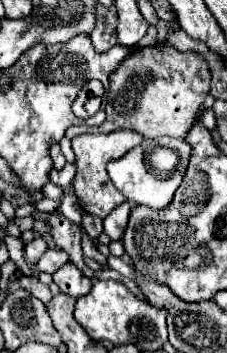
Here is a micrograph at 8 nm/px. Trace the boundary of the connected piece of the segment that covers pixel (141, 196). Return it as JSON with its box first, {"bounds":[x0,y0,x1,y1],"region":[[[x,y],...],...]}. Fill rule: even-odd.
{"bounds":[107,136,191,208],"region":[[[163,136],[163,138],[157,138],[157,140],[143,140],[139,146],[135,146],[133,150],[129,150],[125,156],[121,156],[119,160],[113,160],[109,162],[107,166],[107,172],[115,184],[115,188],[131,202],[131,204],[143,204],[143,206],[149,206],[149,208],[165,208],[175,190],[179,188],[183,176],[185,176],[185,170],[187,170],[187,164],[189,164],[189,156],[191,156],[191,144],[185,140],[185,138],[169,138],[169,136]],[[151,146],[165,146],[165,148],[173,148],[177,150],[179,154],[179,168],[171,174],[171,176],[159,176],[159,174],[151,174],[151,168],[147,166],[145,162],[145,154],[151,150]]]}

